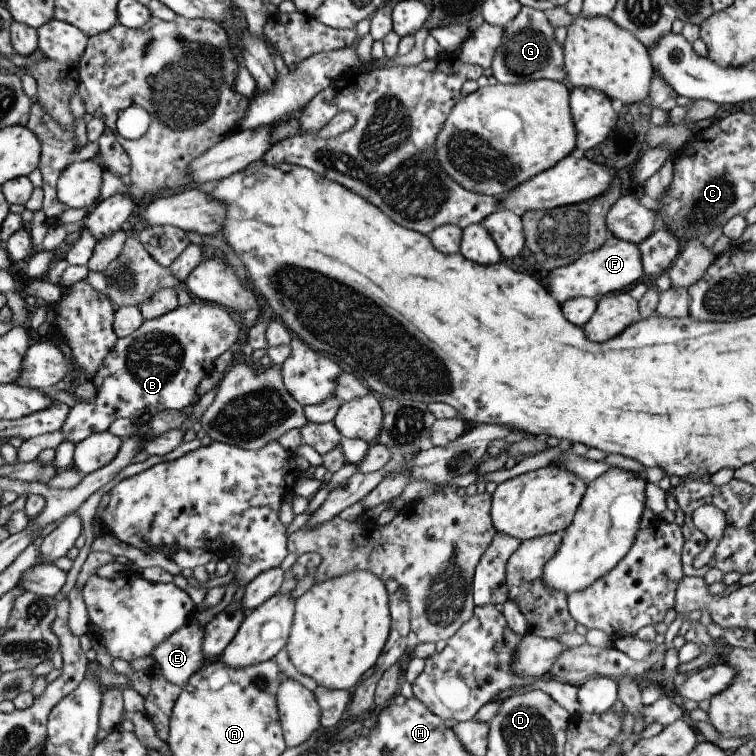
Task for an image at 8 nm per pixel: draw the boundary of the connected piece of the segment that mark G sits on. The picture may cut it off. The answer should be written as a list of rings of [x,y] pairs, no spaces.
[[[520,6],[517,16],[504,26],[502,44],[492,58],[491,74],[498,83],[515,84],[535,79],[565,82],[562,48],[553,38],[553,27],[547,22],[543,11]]]

